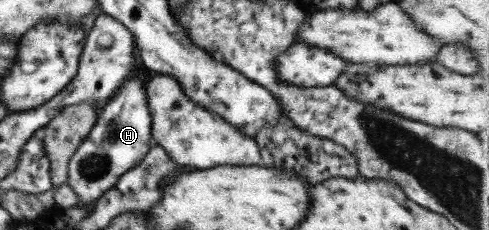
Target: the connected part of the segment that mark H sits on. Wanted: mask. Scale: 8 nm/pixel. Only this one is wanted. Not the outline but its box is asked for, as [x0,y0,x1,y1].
[65,69,155,207]

